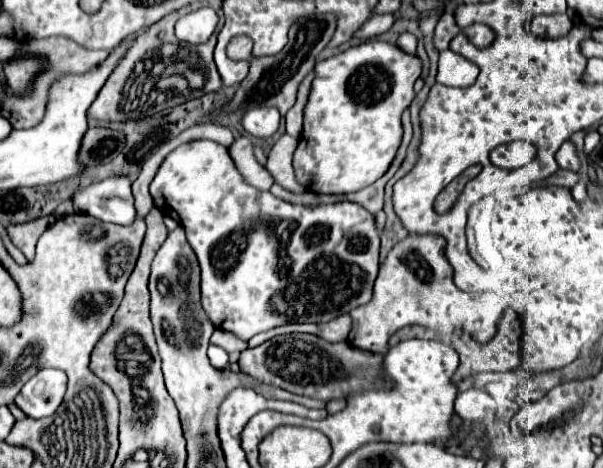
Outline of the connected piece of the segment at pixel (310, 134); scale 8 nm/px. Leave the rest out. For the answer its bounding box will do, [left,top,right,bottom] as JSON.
[296,41,422,193]

